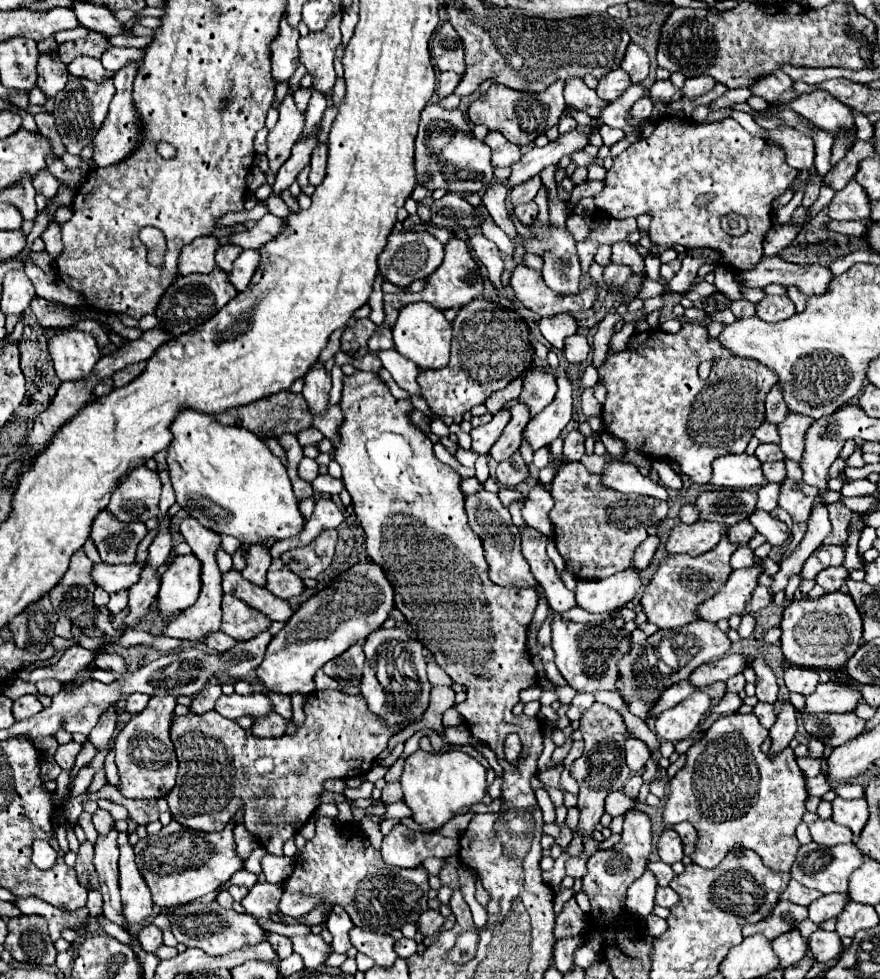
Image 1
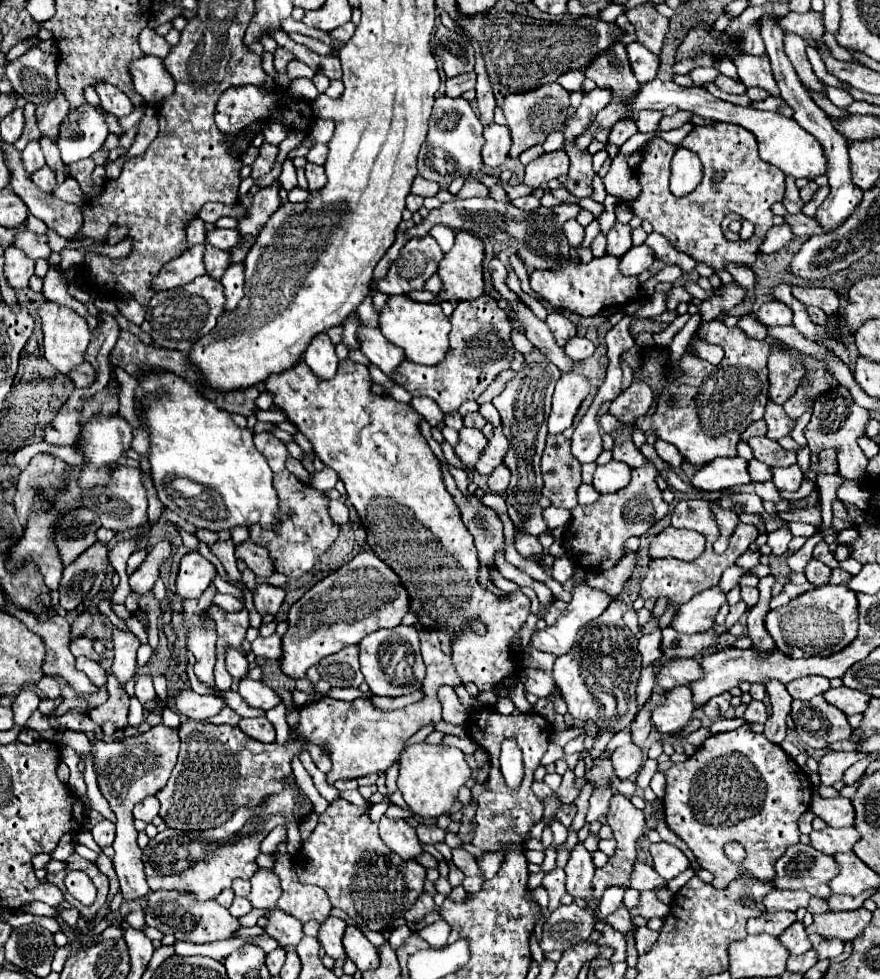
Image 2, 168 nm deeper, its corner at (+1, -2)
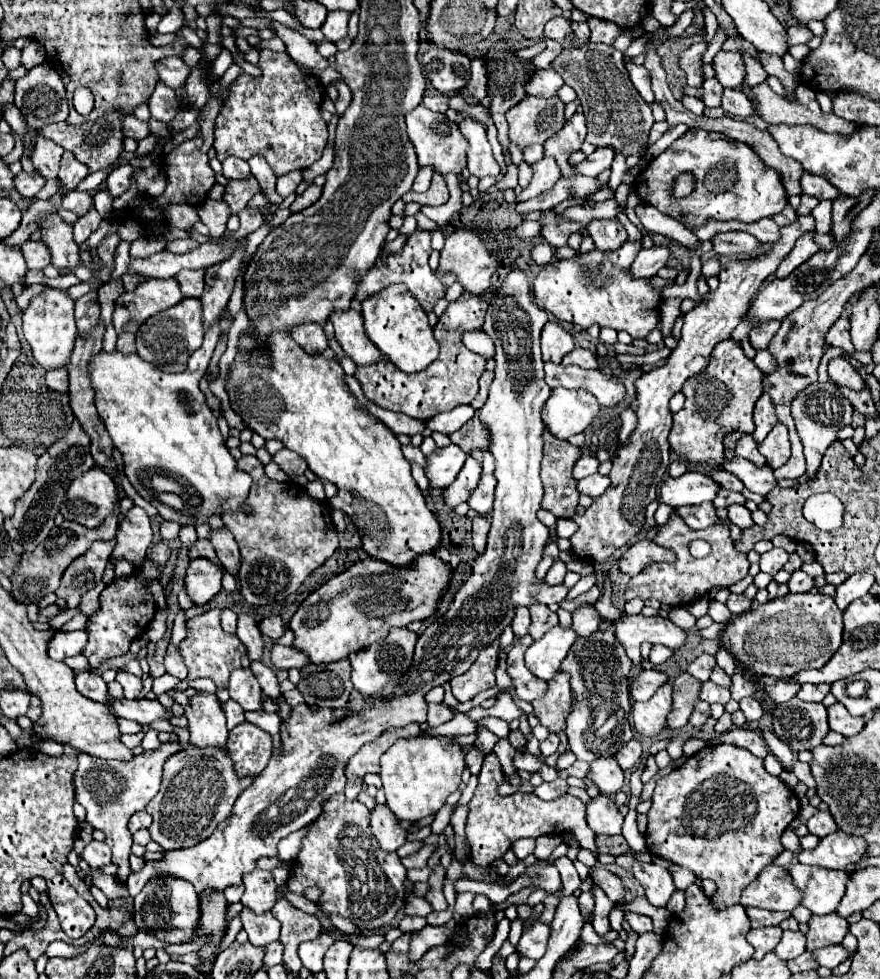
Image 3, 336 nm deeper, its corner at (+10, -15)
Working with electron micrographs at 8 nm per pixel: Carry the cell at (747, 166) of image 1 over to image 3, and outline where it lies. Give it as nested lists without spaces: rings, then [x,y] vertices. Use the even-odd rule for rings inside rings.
[[[688,129],[666,151],[652,159],[636,177],[636,191],[648,205],[692,227],[700,227],[708,219],[740,219],[752,223],[762,217],[774,217],[788,205],[788,195],[778,171],[770,169],[752,147],[704,129]],[[682,173],[694,177],[694,189],[688,197],[676,199],[672,195],[672,185]]]

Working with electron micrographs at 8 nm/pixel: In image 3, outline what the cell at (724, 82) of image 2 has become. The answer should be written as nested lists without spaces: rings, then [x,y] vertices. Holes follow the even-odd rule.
[[[724,89],[722,109],[726,111],[726,115],[736,119],[746,119],[754,113],[750,99],[746,99],[746,95],[742,95],[742,91],[738,89]]]

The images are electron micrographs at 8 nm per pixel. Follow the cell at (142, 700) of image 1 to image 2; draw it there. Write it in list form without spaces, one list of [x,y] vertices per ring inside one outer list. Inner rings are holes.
[[[139,676],[137,678],[137,684],[135,684],[135,696],[141,704],[153,700],[157,694],[155,694],[155,688],[153,688],[153,682],[149,676]]]

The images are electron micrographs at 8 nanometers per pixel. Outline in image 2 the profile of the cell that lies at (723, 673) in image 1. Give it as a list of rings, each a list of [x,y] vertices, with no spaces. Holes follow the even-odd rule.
[[[697,660],[665,662],[657,674],[657,684],[663,690],[673,690],[677,686],[687,686],[703,676],[703,668]]]

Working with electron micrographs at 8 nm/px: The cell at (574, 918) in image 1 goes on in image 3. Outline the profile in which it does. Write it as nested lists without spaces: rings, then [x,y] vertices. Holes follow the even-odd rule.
[[[534,923],[532,927],[524,929],[524,933],[516,945],[516,951],[522,957],[530,957],[530,959],[538,961],[546,951],[548,937],[550,937],[550,927],[546,923]]]

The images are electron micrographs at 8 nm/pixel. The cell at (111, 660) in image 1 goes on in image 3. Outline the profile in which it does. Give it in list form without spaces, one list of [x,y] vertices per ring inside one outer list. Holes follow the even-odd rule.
[[[72,631],[72,633],[56,633],[50,639],[48,655],[56,661],[64,661],[66,657],[74,657],[82,651],[86,645],[86,633],[84,631]]]

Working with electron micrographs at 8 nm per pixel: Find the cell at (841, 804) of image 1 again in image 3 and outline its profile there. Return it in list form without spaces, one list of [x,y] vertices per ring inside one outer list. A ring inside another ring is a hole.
[[[816,811],[808,821],[806,821],[806,827],[808,827],[808,831],[812,833],[812,835],[816,835],[816,837],[826,837],[826,835],[830,835],[830,833],[834,833],[838,827],[836,827],[836,823],[834,823],[834,819],[832,819],[832,815],[828,813],[828,811]]]

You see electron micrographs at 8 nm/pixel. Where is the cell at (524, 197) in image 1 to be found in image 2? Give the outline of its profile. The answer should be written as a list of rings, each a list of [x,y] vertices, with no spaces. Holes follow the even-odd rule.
[[[555,150],[555,152],[539,156],[537,160],[529,162],[525,166],[523,184],[531,186],[531,188],[539,188],[539,186],[547,184],[547,180],[567,174],[567,170],[569,170],[569,156],[563,150]]]

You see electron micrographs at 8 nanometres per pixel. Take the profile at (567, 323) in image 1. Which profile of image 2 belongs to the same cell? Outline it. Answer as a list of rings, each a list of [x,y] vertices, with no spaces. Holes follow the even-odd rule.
[[[549,312],[549,316],[547,316],[545,322],[551,328],[551,332],[555,336],[555,342],[559,346],[563,346],[569,338],[573,338],[577,334],[575,324],[565,314],[561,314],[561,312]]]

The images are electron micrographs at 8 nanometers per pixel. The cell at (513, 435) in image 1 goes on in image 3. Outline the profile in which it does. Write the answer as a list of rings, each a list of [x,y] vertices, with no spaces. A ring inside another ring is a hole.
[[[468,457],[466,463],[464,463],[464,467],[460,469],[460,473],[456,475],[456,479],[442,491],[444,503],[454,509],[456,505],[468,501],[468,497],[474,491],[474,487],[478,485],[478,475],[480,473],[482,473],[480,463],[474,457]]]

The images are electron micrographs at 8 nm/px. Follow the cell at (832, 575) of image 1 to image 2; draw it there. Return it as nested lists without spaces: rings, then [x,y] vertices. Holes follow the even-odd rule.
[[[811,560],[805,568],[805,576],[809,582],[813,582],[815,586],[825,586],[829,584],[831,578],[831,568],[819,560]]]

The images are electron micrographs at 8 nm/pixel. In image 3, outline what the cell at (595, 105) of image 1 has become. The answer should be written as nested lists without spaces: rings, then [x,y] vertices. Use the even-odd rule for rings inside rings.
[[[532,69],[530,81],[526,83],[526,93],[528,95],[538,95],[538,97],[550,97],[554,95],[560,87],[564,85],[562,77],[554,69]]]

